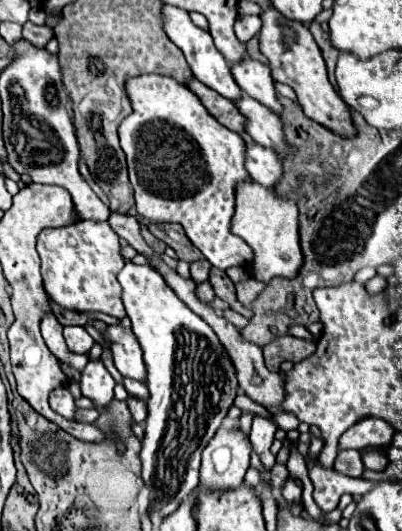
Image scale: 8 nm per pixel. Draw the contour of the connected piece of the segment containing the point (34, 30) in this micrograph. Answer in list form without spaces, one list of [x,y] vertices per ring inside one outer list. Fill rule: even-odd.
[[[27,21],[23,25],[23,37],[27,41],[31,41],[35,47],[45,47],[47,41],[53,37],[53,29],[47,25],[35,25],[35,23]]]

